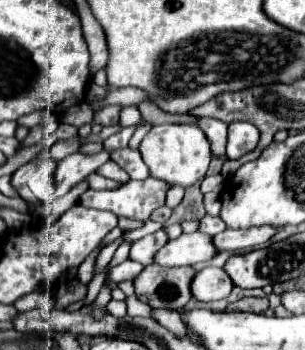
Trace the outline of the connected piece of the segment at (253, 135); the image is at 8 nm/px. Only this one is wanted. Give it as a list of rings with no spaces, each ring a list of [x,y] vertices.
[[[230,123],[228,127],[228,145],[226,155],[228,159],[238,159],[258,147],[260,133],[250,123]]]

